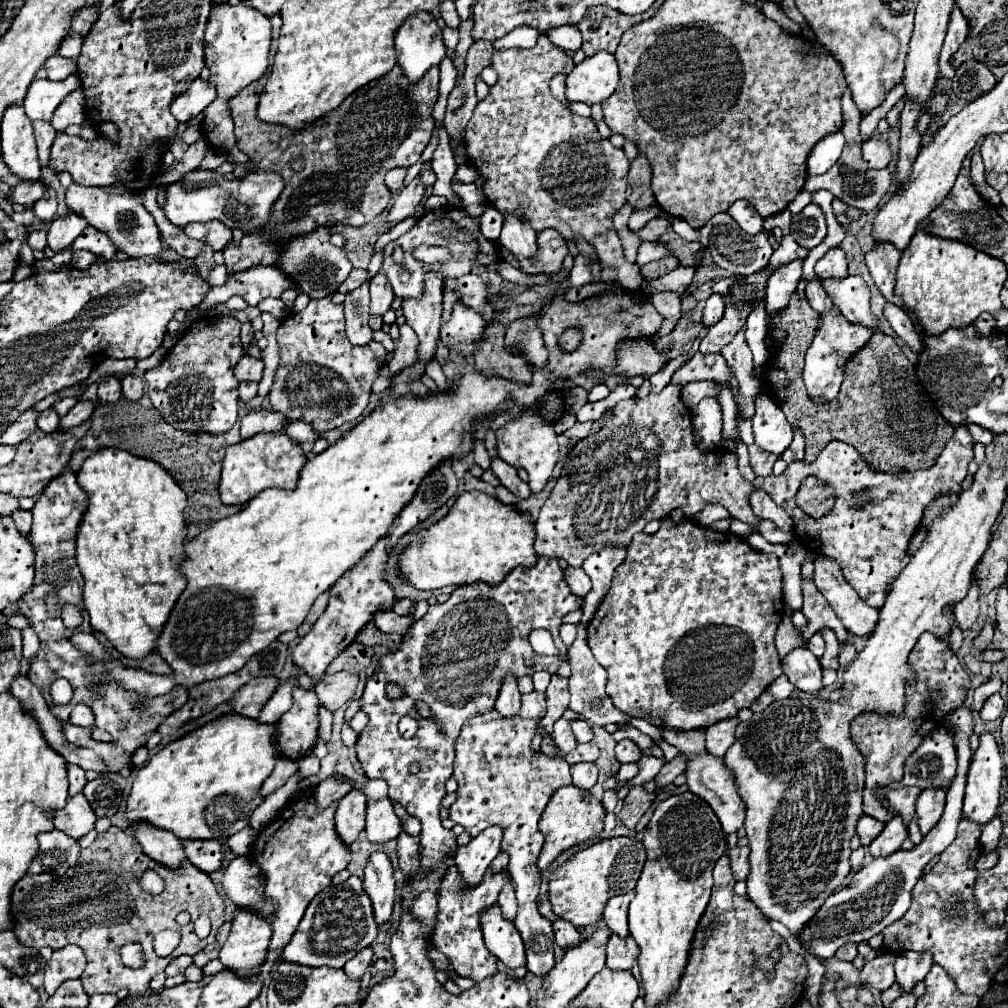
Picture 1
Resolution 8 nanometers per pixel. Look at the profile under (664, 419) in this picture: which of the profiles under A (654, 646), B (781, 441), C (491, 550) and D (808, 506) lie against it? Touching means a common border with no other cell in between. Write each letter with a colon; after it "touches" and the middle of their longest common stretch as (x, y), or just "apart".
A: touches (634, 536)
B: apart
C: touches (533, 542)
D: apart

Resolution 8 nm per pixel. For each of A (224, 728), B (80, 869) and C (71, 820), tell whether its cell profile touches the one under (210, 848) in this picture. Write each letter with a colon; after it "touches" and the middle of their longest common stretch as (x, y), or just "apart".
A: touches (203, 840)
B: touches (197, 867)
C: apart

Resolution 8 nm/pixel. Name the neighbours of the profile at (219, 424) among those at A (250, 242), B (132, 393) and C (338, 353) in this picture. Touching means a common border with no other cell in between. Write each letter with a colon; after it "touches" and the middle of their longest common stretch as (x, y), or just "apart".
A: apart
B: touches (145, 384)
C: apart

